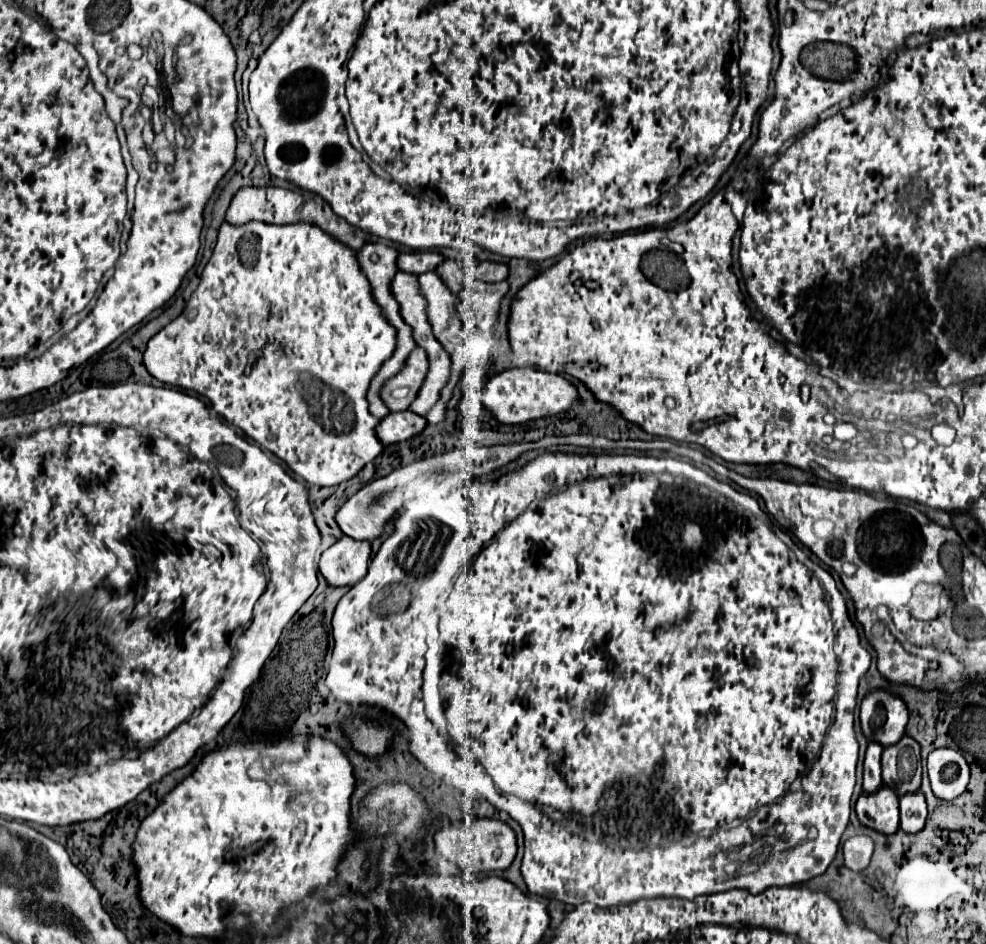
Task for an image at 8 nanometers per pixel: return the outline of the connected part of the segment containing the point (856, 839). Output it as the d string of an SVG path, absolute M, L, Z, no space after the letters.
M854 835L844 843L842 851L844 851L846 867L852 869L852 871L862 871L870 863L870 857L872 857L872 851L874 851L874 843L866 835Z

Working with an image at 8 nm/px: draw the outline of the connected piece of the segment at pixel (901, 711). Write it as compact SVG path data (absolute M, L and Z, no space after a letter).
M872 691L862 701L860 725L862 725L862 733L864 733L864 737L868 741L880 743L882 747L896 745L904 737L906 723L908 723L908 709L906 709L906 705L904 705L904 701L900 697L894 697L894 695L886 693L886 691Z

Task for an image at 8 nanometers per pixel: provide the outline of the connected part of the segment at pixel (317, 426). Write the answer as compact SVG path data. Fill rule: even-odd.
M224 223L218 233L218 243L212 251L212 257L208 265L204 267L202 281L198 289L192 293L186 309L180 317L176 317L172 323L168 323L160 333L156 333L148 341L148 349L144 353L144 363L148 371L162 383L182 387L186 391L196 391L212 401L212 407L218 415L222 415L230 425L242 429L248 437L252 437L256 443L260 443L264 449L280 457L288 463L288 467L300 475L310 485L318 487L330 487L340 485L342 481L352 479L366 463L376 459L382 451L382 443L374 435L374 427L378 425L378 419L370 415L368 403L366 403L366 391L370 385L370 379L376 375L380 365L394 353L396 349L396 329L384 319L382 309L374 303L370 285L366 277L362 275L356 253L330 235L326 235L322 229L312 227L310 223L294 223L294 225L268 225L268 223L246 223L242 227L228 227ZM254 353L256 361L252 363L252 371L244 373L248 365L248 355Z

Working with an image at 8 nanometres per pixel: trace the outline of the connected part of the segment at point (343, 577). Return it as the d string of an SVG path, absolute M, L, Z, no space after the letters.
M342 537L320 557L320 573L330 587L352 587L368 569L370 543Z

